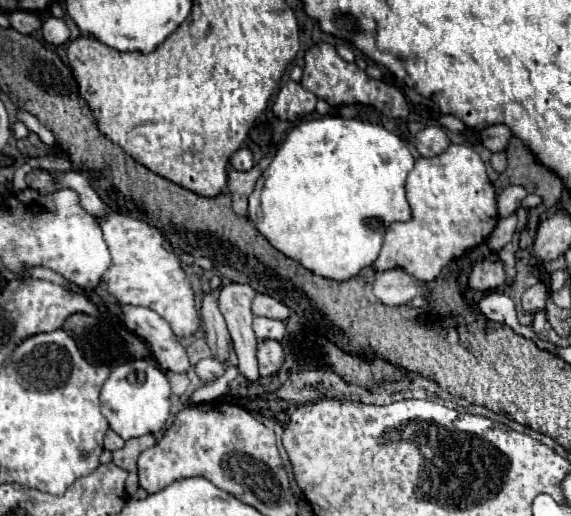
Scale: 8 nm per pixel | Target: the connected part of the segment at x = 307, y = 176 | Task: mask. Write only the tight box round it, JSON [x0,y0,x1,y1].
[249,116,415,280]

